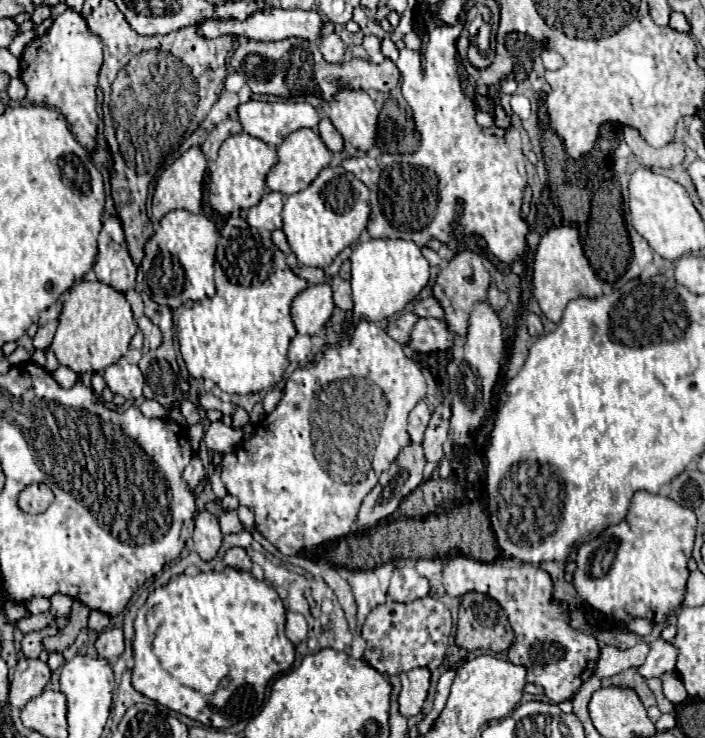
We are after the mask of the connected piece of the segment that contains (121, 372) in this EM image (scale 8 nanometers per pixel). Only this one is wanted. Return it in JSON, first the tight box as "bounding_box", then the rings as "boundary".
{"bounding_box":[104,359,144,399],"boundary":[[[126,359],[116,361],[104,371],[104,381],[112,393],[122,395],[124,399],[140,399],[144,387],[144,375],[138,365],[128,363]]]}

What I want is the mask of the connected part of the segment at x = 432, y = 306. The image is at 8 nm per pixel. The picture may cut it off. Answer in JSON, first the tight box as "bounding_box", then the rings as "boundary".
{"bounding_box":[414,297,444,319],"boundary":[[[430,297],[430,299],[420,299],[416,305],[414,305],[414,313],[418,317],[434,317],[434,319],[442,319],[444,313],[442,313],[442,307],[440,303]]]}

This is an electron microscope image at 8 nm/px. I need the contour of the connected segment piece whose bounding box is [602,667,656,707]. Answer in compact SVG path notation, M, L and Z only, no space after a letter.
M630 667L628 671L622 671L620 675L612 675L612 677L604 679L602 687L628 687L628 689L634 689L638 693L638 697L644 701L646 707L656 705L656 699L650 695L648 685L640 679L640 675L636 675L634 667Z

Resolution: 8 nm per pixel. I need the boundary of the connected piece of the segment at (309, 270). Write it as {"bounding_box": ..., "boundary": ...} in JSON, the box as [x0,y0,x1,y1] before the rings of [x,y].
{"bounding_box":[286,253,330,283],"boundary":[[[290,253],[290,255],[286,257],[286,263],[290,265],[290,269],[292,269],[298,277],[306,279],[308,283],[326,283],[326,281],[330,281],[328,275],[324,273],[324,269],[318,269],[318,267],[304,267],[304,265],[300,265],[294,253]]]}

